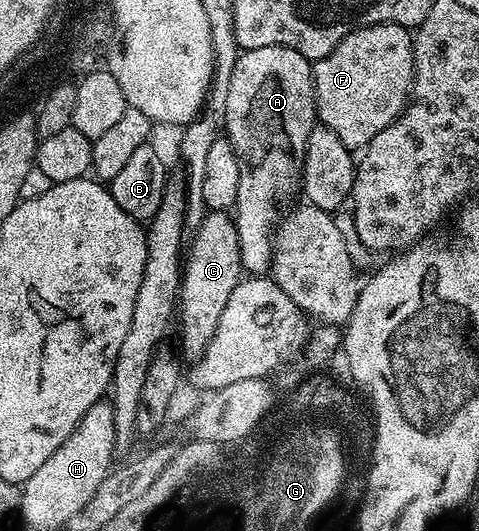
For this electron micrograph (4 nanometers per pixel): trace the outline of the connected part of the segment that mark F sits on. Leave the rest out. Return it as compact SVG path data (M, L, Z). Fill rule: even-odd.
M371 24L365 28L354 30L350 34L346 34L346 38L342 38L342 42L338 42L338 46L334 46L334 50L330 50L330 54L326 54L326 58L315 61L312 64L312 85L316 91L316 114L319 123L323 127L334 130L334 134L338 134L338 138L342 138L342 142L350 150L363 150L374 138L374 134L382 134L382 130L386 130L386 126L390 126L400 113L404 111L411 95L412 95L412 79L414 71L412 66L412 40L413 33L402 27L401 24Z

